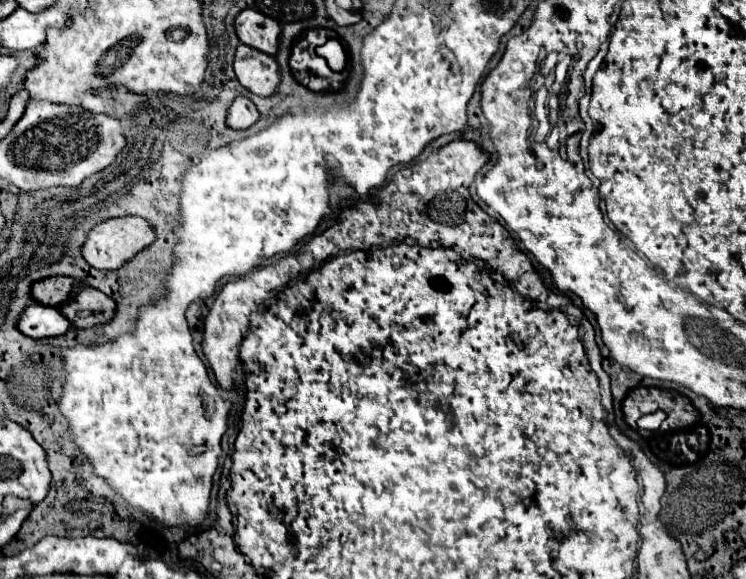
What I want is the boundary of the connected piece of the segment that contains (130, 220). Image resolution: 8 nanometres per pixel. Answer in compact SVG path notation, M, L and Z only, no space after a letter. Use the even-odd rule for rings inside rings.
M125 215L125 217L107 219L107 221L95 225L95 229L89 233L81 253L91 267L113 271L113 269L123 267L127 261L131 261L139 251L143 251L145 247L155 243L155 239L157 239L155 227L147 219L137 217L137 215Z

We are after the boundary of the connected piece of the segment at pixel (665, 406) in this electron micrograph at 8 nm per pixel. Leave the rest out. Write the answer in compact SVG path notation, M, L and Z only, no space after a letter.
M635 387L627 399L623 401L625 421L637 429L637 419L641 415L653 413L657 409L663 409L667 413L667 419L661 425L661 431L677 431L691 427L699 419L699 411L693 407L693 403L673 389L657 389L657 387Z

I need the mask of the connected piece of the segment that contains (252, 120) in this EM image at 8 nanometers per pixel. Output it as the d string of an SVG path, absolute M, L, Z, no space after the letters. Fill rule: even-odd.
M237 97L235 103L229 107L227 125L231 129L249 129L259 121L259 111L247 97Z

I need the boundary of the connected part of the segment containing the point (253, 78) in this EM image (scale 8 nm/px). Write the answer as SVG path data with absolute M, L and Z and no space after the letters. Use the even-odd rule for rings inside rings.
M243 43L235 53L235 75L247 91L259 97L275 95L281 85L281 73L275 57Z

